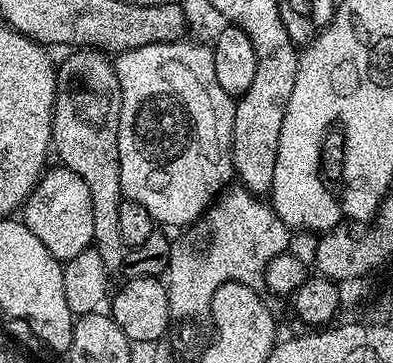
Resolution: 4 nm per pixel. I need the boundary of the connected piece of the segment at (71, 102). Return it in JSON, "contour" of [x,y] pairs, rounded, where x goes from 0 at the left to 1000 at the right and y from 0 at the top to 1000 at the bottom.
{"contour":[[[191,132],[148,185],[150,242],[140,256],[140,309],[130,342],[135,372],[135,424],[170,466],[196,474],[226,515],[237,551],[237,686],[257,694],[275,747],[310,747],[326,680],[308,661],[305,584],[318,554],[308,518],[308,441],[298,408],[298,375],[308,353],[308,220],[298,220],[293,174],[265,140],[239,132]]]}

